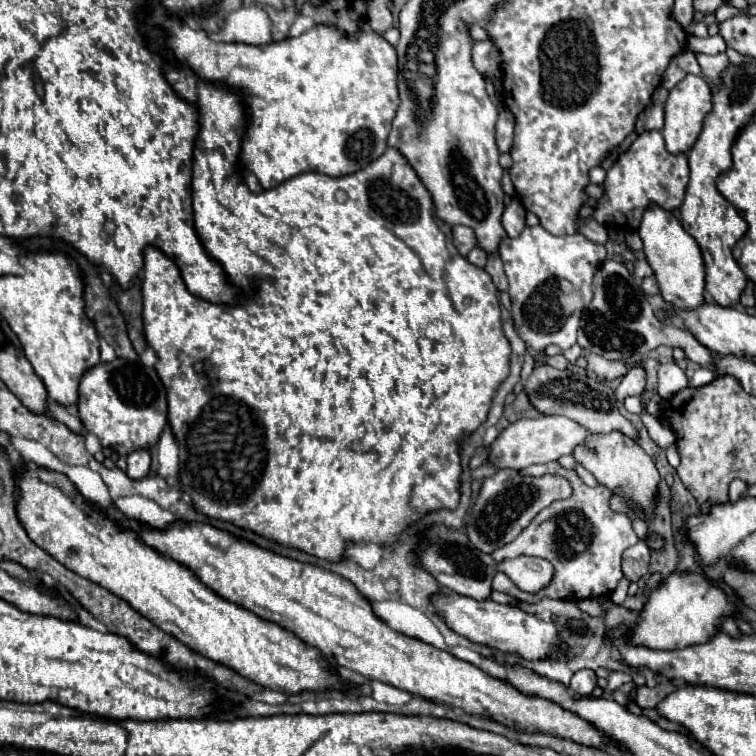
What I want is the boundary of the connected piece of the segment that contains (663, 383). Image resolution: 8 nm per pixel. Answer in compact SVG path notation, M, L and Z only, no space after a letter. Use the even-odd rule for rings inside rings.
M665 363L659 367L657 393L661 399L667 399L667 395L675 395L675 391L681 391L683 387L687 387L687 383L689 379L677 363Z

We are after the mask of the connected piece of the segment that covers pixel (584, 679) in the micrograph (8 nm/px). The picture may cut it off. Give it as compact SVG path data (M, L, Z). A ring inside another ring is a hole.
M581 669L571 677L571 691L575 691L577 695L591 695L593 687L597 685L597 675L591 669Z

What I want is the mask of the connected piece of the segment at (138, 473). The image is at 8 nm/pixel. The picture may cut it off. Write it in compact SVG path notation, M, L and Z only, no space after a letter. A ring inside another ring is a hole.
M137 449L137 451L127 455L127 475L131 479L147 477L149 465L151 465L151 457L149 457L147 449Z

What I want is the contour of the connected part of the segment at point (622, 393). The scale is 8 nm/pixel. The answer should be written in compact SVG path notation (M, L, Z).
M631 367L629 373L619 383L619 387L615 389L615 397L617 397L617 401L623 401L625 397L641 395L643 389L645 389L645 371L643 371L643 367Z

